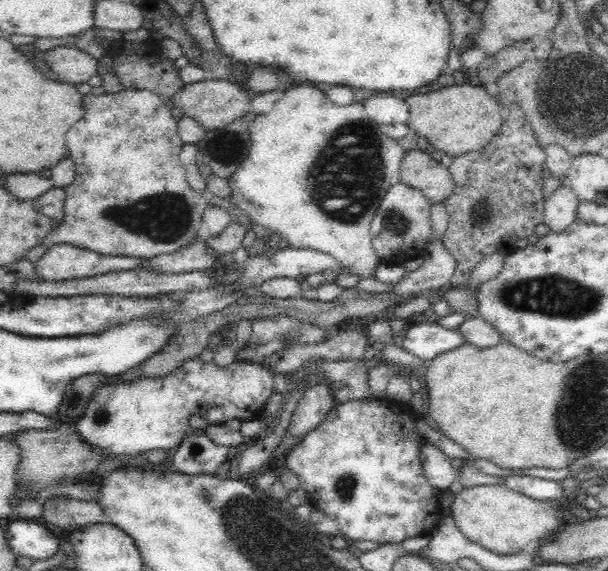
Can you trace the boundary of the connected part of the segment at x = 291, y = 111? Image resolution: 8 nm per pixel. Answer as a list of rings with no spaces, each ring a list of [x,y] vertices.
[[[292,86],[292,88],[288,88],[284,98],[274,104],[272,112],[256,115],[256,120],[252,121],[249,131],[251,132],[251,146],[248,158],[244,159],[231,176],[226,178],[230,186],[230,194],[224,199],[230,201],[232,205],[236,205],[236,208],[240,208],[250,222],[267,228],[270,233],[276,232],[276,234],[282,236],[285,246],[295,249],[312,249],[332,255],[337,261],[340,261],[342,266],[349,268],[351,274],[356,274],[356,276],[362,278],[374,277],[374,270],[380,262],[372,246],[370,227],[384,195],[394,184],[399,183],[400,164],[405,151],[398,145],[398,140],[390,138],[378,130],[378,124],[368,118],[360,100],[348,106],[336,106],[326,98],[324,92],[320,92],[314,86]]]

